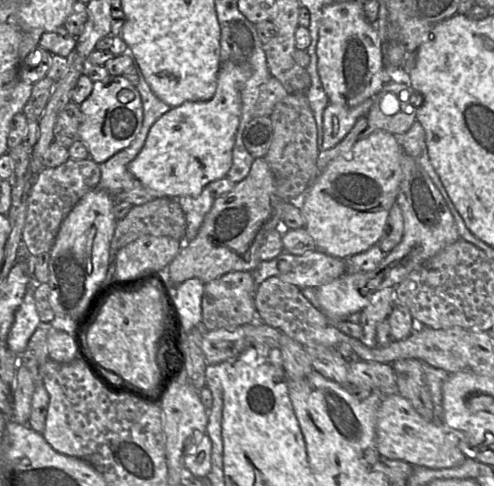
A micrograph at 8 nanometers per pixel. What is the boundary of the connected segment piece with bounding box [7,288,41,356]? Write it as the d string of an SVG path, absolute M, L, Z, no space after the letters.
M30 288L15 313L14 322L7 337L8 349L18 356L21 355L40 323L33 288Z

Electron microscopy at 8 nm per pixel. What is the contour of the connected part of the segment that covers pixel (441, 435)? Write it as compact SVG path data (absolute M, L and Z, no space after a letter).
M398 393L383 398L376 420L376 448L379 455L402 460L412 466L430 469L452 468L461 465L467 458L458 447L458 439L452 432L443 431L442 421L425 420Z

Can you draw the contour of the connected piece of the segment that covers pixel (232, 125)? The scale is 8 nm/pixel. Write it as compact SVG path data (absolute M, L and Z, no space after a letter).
M232 61L220 62L217 88L210 100L185 102L170 109L154 123L142 150L128 164L130 174L140 181L154 198L197 197L209 183L226 177L232 164L232 150L241 116L241 92L249 77L250 71L246 66Z

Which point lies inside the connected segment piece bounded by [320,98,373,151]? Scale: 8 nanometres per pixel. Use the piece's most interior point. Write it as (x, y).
(337, 121)

